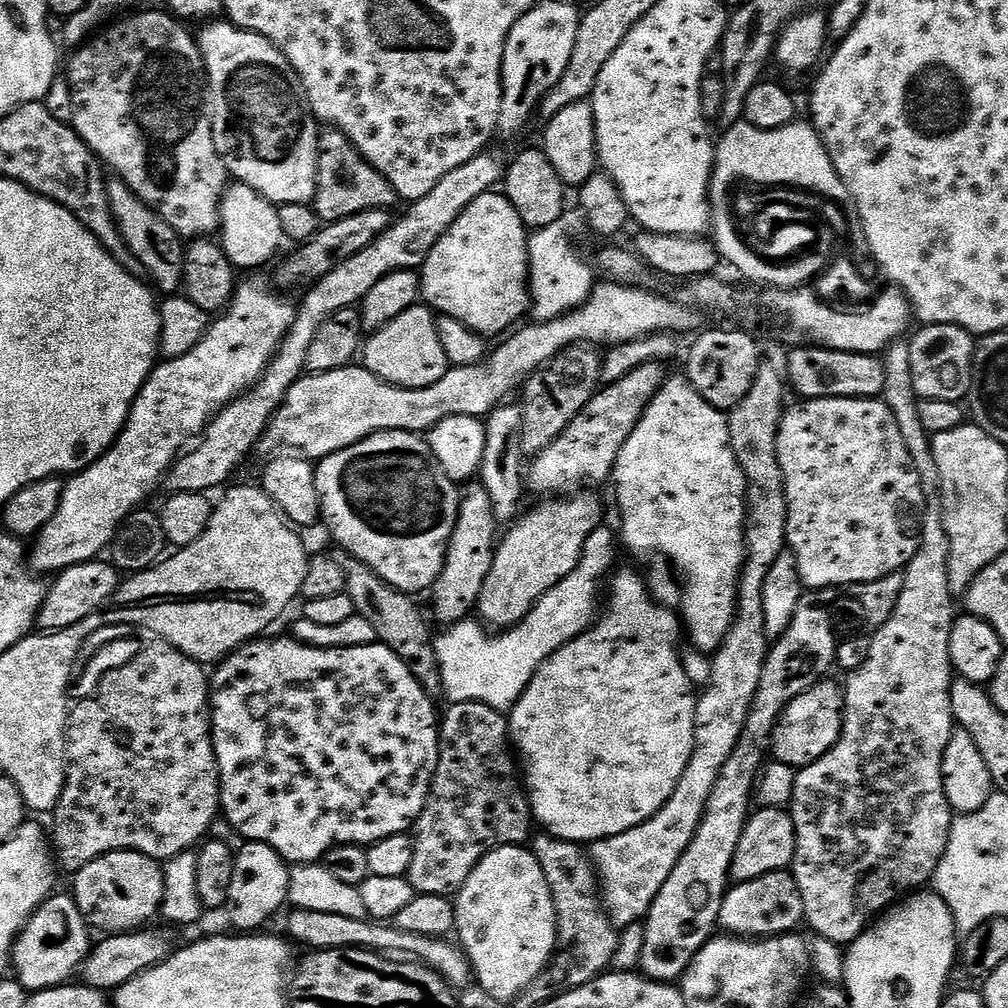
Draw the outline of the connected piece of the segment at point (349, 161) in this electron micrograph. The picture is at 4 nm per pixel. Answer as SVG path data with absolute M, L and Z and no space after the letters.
M335 130L321 131L318 142L318 170L316 171L314 207L324 224L333 224L342 218L350 218L362 210L378 210L379 208L392 210L395 209L395 204L398 204L398 197L394 186L390 186L388 179L378 170L374 170L374 166L357 150L354 142L350 142L350 138L346 138L346 134Z

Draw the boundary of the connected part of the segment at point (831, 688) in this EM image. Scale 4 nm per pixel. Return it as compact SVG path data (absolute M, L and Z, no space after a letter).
M825 678L806 694L798 694L790 706L780 715L772 735L771 755L778 763L788 764L799 770L818 762L822 754L829 752L838 742L844 725L844 689L832 678Z

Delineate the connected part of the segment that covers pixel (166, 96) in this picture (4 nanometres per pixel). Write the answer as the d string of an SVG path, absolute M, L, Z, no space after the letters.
M161 10L161 12L140 12L137 16L132 16L134 14L125 15L123 18L125 20L120 20L117 22L113 28L111 26L105 27L103 31L99 34L93 35L91 39L87 42L81 44L79 47L75 49L71 54L72 61L68 64L68 73L66 73L67 82L72 89L72 98L73 98L73 120L71 125L75 128L76 132L80 135L81 138L86 142L86 146L90 151L95 154L97 160L103 162L109 169L113 168L115 175L126 182L126 186L130 186L130 190L134 190L134 194L138 194L138 198L142 198L142 202L146 202L146 206L150 206L153 208L155 212L157 212L164 221L167 222L173 230L175 230L181 238L208 238L213 235L220 227L220 202L224 198L224 194L226 189L230 184L230 177L228 175L228 168L224 164L224 160L218 154L218 150L214 146L214 134L212 133L212 114L209 108L210 97L208 95L208 70L204 66L204 59L202 58L202 54L200 53L200 46L195 35L192 36L187 32L185 25L181 23L177 17L169 14L167 11Z

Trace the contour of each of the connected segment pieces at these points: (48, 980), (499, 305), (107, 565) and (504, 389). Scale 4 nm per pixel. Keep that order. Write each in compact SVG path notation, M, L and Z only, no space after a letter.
M71 895L49 896L16 937L16 946L12 949L11 967L21 986L34 993L69 983L75 977L72 975L83 969L86 958L92 953L94 939L91 934L88 921Z
M493 190L474 198L474 202L470 202L470 206L462 210L458 222L454 222L454 226L450 226L450 230L446 230L446 234L438 238L423 268L419 269L423 303L431 308L433 313L458 318L462 326L474 330L482 337L503 337L509 330L515 329L525 319L523 316L527 317L530 312L529 235L529 229L525 228L518 210L514 210L507 196Z
M97 558L88 560L85 564L70 566L53 580L56 581L47 587L40 613L36 616L36 628L44 634L74 626L82 622L82 618L97 615L105 606L111 605L112 596L122 583L122 576L115 564Z
M603 283L595 285L580 308L544 323L528 322L530 324L517 327L500 342L505 344L498 345L493 352L491 349L490 354L477 364L449 367L446 375L425 388L400 388L397 384L388 384L363 366L305 374L290 386L279 410L272 416L268 431L258 445L259 451L275 453L288 449L319 462L376 432L426 434L438 426L438 422L451 416L484 418L505 403L511 397L508 395L516 387L517 391L529 376L573 344L611 346L634 342L639 336L653 336L655 332L681 334L701 327L701 313L679 299L659 296L648 286Z

